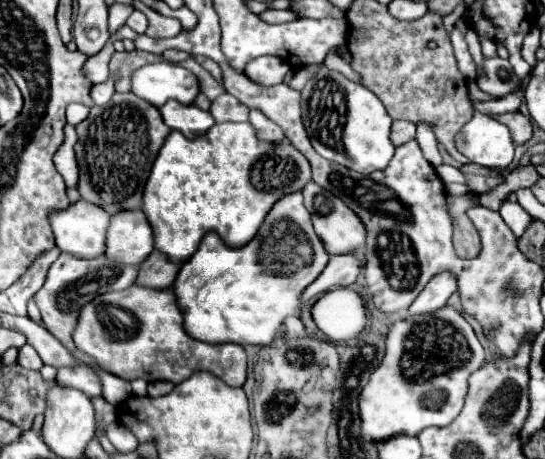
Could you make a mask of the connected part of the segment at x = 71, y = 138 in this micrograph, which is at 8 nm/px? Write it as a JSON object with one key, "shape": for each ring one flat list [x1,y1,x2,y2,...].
{"shape":[[66,123,64,133,65,140,55,153,53,161,57,171,63,175,65,185,67,185,67,187,75,187,75,185,77,185,79,168,77,161,75,161,75,151,73,151,73,145,77,143,78,136,75,126,69,123]]}

